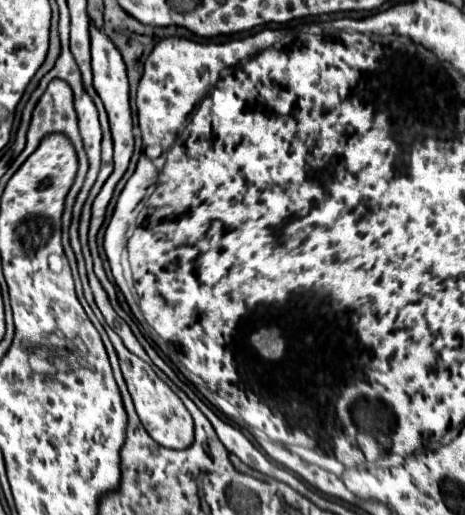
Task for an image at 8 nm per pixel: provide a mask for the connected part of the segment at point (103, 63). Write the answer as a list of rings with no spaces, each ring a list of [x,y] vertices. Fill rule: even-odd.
[[[90,24],[90,38],[92,38],[92,72],[94,72],[94,88],[98,92],[98,96],[104,102],[104,108],[108,112],[108,120],[110,120],[110,132],[112,132],[112,140],[114,140],[114,172],[110,174],[110,178],[104,182],[100,194],[96,196],[94,204],[92,204],[92,220],[90,220],[90,232],[88,232],[88,244],[90,244],[90,252],[98,254],[96,250],[96,234],[104,222],[106,216],[106,208],[108,202],[112,198],[114,186],[118,184],[118,180],[124,176],[132,152],[134,152],[134,134],[132,134],[132,114],[130,114],[130,104],[128,104],[128,78],[126,78],[126,66],[124,60],[120,56],[120,52],[116,50],[116,46],[110,42],[110,38],[94,28]]]

